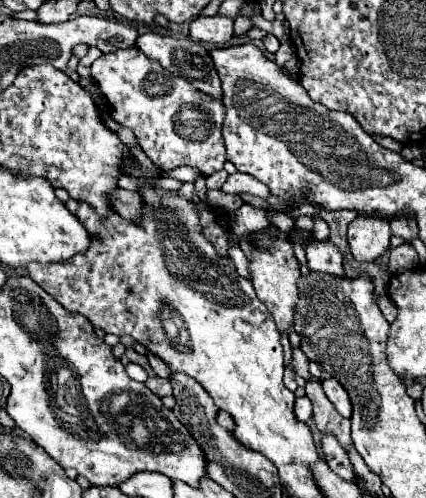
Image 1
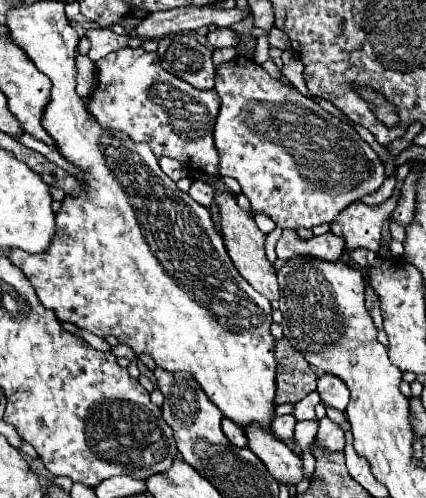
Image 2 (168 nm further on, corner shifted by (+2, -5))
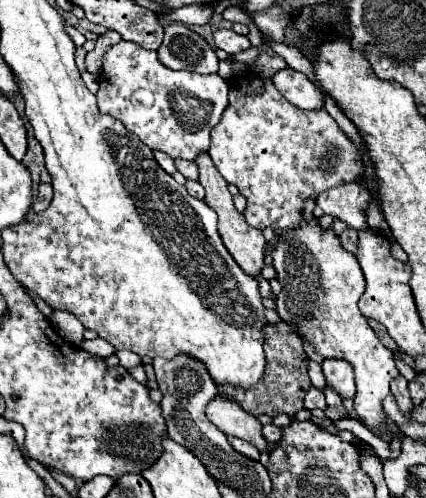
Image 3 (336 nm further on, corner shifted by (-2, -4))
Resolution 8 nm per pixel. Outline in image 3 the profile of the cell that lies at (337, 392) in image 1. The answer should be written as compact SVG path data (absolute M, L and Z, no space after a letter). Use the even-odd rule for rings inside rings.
M328 358L322 364L324 368L324 376L326 382L340 394L346 398L352 398L356 394L356 386L354 386L354 372L352 366L340 358Z

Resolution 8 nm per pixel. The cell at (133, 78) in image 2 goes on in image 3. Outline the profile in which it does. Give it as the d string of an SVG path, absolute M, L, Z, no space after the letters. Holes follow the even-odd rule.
M120 40L108 52L102 56L102 72L98 76L100 90L96 94L98 98L98 110L102 114L108 114L116 120L120 120L128 132L136 134L150 150L162 150L172 158L186 158L194 160L200 152L206 152L210 146L210 130L220 122L222 112L228 106L228 82L218 76L200 76L194 72L174 72L160 64L156 58L156 52L144 50L142 46L136 46L134 42Z

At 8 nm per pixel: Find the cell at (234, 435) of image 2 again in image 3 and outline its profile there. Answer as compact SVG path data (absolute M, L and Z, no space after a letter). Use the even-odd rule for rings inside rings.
M228 438L228 442L230 442L232 448L234 448L238 454L242 454L242 456L248 456L248 458L252 458L252 460L258 460L258 458L260 458L260 452L256 450L256 446L252 446L252 444L248 444L248 442L240 442L240 438Z

